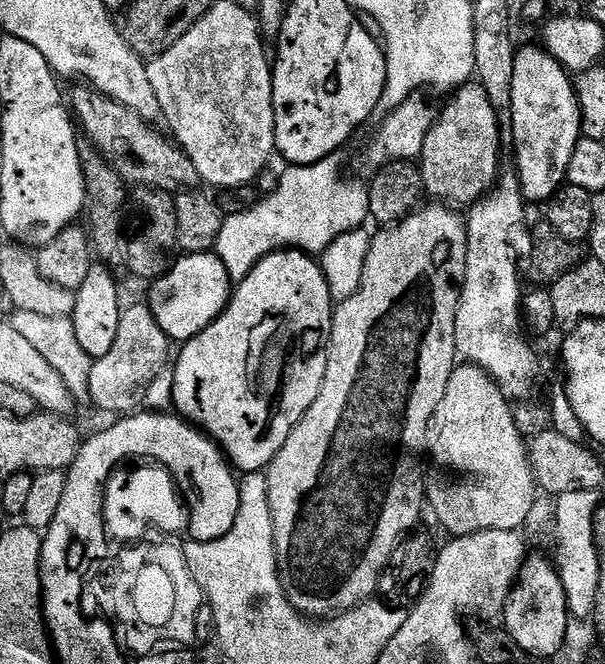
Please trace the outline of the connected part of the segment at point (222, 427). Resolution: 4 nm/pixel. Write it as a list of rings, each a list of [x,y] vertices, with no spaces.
[[[281,250],[272,252],[266,259],[257,262],[248,272],[248,276],[239,281],[235,287],[232,299],[222,315],[215,320],[206,330],[202,330],[194,338],[183,341],[180,357],[175,357],[176,373],[172,376],[172,400],[176,403],[175,411],[183,419],[191,422],[195,427],[203,430],[220,445],[233,469],[241,473],[264,472],[271,465],[282,446],[286,446],[286,438],[290,438],[292,431],[302,422],[306,410],[314,406],[318,394],[324,385],[326,370],[328,369],[328,353],[332,346],[332,317],[334,315],[334,301],[331,286],[324,273],[321,261],[315,255],[299,250]]]

